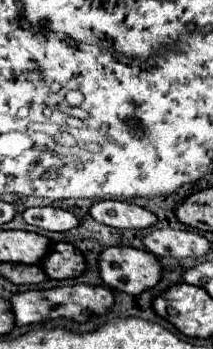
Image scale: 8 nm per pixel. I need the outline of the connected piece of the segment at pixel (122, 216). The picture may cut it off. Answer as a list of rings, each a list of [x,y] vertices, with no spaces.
[[[97,200],[93,202],[89,214],[97,222],[113,228],[149,228],[157,222],[153,212],[121,200]]]

